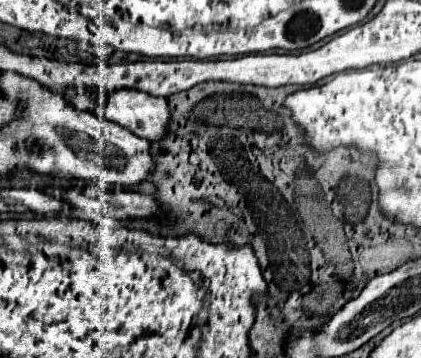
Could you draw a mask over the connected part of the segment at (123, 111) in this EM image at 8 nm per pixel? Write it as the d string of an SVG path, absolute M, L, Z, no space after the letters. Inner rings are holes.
M114 90L106 96L104 118L116 122L140 138L158 140L170 116L166 98L150 96L142 90Z

